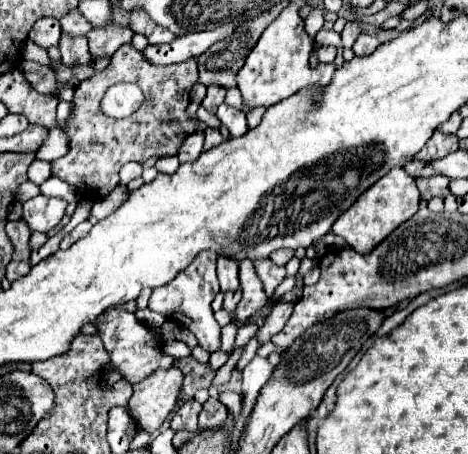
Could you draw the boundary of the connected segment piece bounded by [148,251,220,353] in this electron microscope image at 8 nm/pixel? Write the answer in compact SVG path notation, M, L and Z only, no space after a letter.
M202 251L184 271L180 271L180 275L176 275L176 279L172 279L168 285L154 289L152 297L150 297L150 309L166 315L168 319L174 319L178 323L182 323L186 329L190 329L196 339L198 345L202 349L206 349L208 353L214 353L220 349L220 325L214 319L212 313L212 299L218 295L220 287L218 287L218 279L216 279L216 251Z

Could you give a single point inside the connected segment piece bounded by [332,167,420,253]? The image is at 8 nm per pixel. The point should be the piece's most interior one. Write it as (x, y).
(395, 199)

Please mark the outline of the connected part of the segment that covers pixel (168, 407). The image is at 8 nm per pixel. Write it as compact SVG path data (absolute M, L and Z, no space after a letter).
M170 367L158 369L134 385L134 393L126 409L132 419L136 419L142 431L154 433L160 429L160 425L176 405L182 379L182 371L178 367Z

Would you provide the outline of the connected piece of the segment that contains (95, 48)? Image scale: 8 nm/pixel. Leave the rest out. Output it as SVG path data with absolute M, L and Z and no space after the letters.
M114 21L104 27L92 27L92 31L86 35L92 59L112 55L120 45L124 45L126 41L132 41L132 35L134 33L128 27L122 27Z

